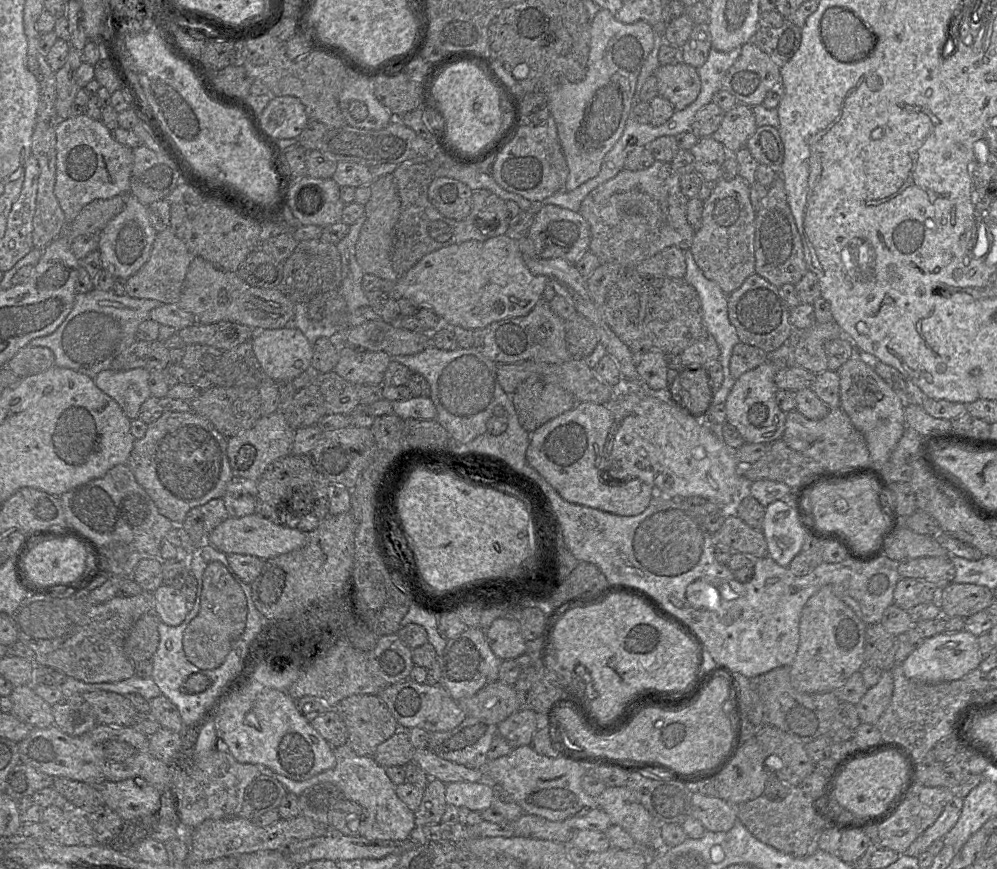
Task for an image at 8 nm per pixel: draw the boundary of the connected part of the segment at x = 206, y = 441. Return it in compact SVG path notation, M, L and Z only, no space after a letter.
M164 411L158 419L147 424L145 435L134 441L127 464L158 511L173 524L181 525L191 509L202 507L212 499L223 498L227 485L234 478L227 447L228 439L210 421L195 412Z

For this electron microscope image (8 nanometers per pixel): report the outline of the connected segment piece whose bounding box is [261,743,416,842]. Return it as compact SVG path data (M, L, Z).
M346 743L333 749L336 764L332 769L325 770L307 780L295 781L284 777L271 769L261 769L261 773L278 780L287 790L301 795L307 788L322 782L334 784L341 791L343 798L359 804L366 811L364 837L376 840L404 842L409 840L415 828L415 816L397 796L396 785L388 778L385 768L371 756L359 756Z

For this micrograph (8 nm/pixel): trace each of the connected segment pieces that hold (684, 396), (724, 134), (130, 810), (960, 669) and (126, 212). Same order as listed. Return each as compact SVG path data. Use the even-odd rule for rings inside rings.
M688 371L671 384L673 398L692 412L705 411L711 402L711 391L702 371Z
M737 104L725 113L719 128L713 133L729 154L734 154L744 147L757 129L752 107Z
M142 778L104 781L99 788L104 805L124 821L153 817L160 808L161 793Z
M964 629L954 634L940 633L924 639L901 665L904 675L911 681L938 683L963 679L969 672L978 668L980 663L977 637Z
M126 195L124 209L99 233L98 251L102 269L115 278L128 279L137 273L149 259L156 234L157 232L151 226L147 207L135 197Z

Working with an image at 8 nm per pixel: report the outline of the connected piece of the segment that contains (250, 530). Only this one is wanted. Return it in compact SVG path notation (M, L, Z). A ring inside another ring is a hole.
M253 513L240 518L229 517L207 535L205 542L227 555L251 555L265 561L303 547L306 543L306 534L299 529L276 524Z

